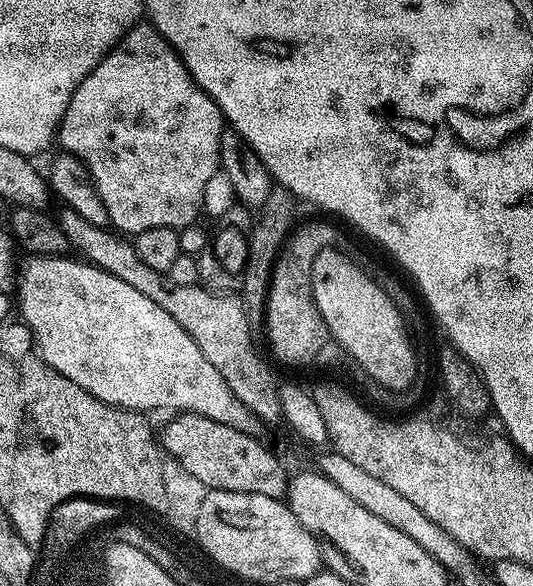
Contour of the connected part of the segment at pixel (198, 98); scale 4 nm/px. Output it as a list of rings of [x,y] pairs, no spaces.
[[[141,21],[134,24],[116,42],[112,52],[81,81],[78,89],[74,89],[74,93],[66,105],[66,113],[60,122],[58,147],[60,143],[59,150],[61,152],[73,155],[86,165],[86,169],[92,175],[92,181],[96,185],[98,197],[102,197],[102,205],[106,205],[109,224],[117,232],[128,237],[134,237],[146,229],[188,227],[201,218],[206,181],[213,177],[216,171],[220,170],[220,139],[224,136],[225,130],[224,114],[220,112],[216,102],[194,82],[191,73],[186,69],[186,65],[180,60],[178,52],[161,37],[156,27],[153,27],[147,21]]]

